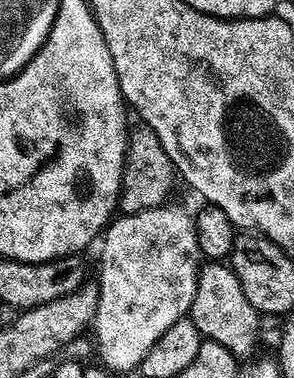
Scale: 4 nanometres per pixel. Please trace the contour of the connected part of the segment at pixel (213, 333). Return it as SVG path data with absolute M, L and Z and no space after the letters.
M201 264L190 316L198 327L201 338L222 343L222 347L226 347L226 351L233 353L237 359L247 358L253 352L251 349L256 345L262 317L250 303L250 299L246 299L242 283L237 279L236 272L227 264Z

